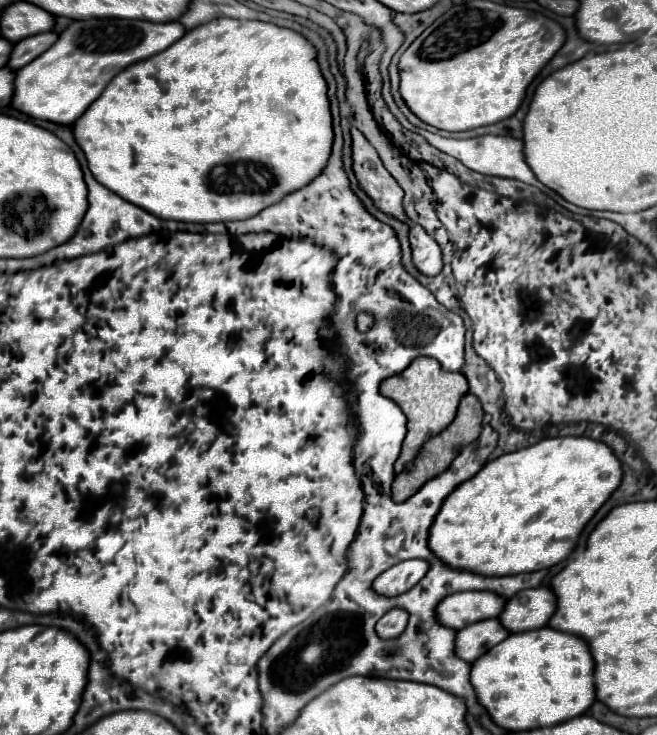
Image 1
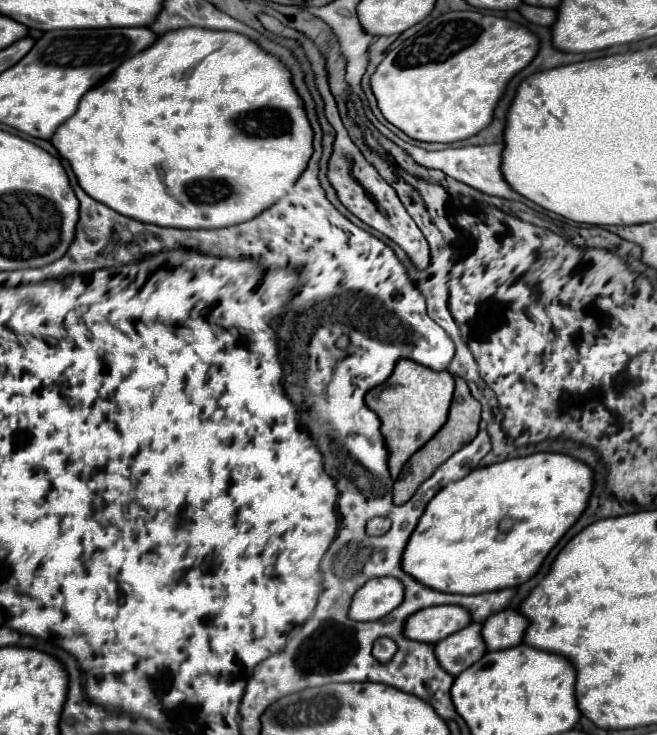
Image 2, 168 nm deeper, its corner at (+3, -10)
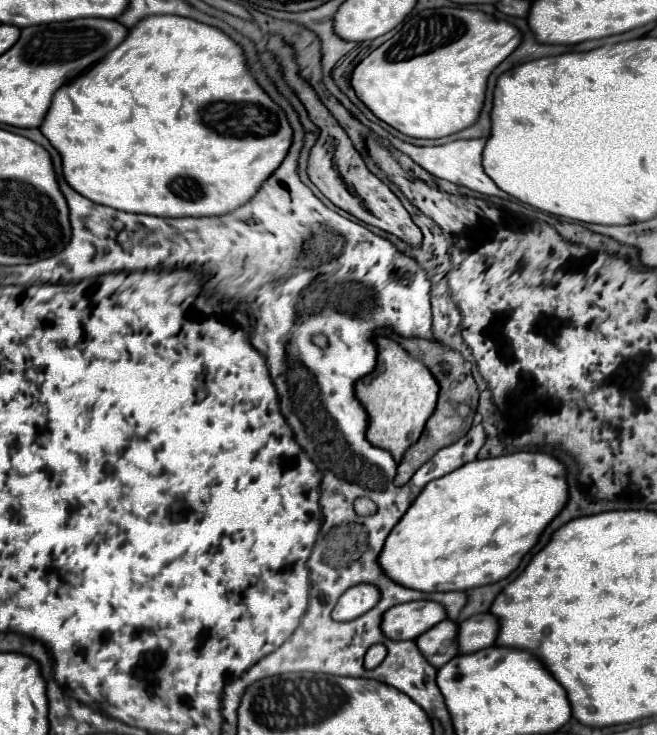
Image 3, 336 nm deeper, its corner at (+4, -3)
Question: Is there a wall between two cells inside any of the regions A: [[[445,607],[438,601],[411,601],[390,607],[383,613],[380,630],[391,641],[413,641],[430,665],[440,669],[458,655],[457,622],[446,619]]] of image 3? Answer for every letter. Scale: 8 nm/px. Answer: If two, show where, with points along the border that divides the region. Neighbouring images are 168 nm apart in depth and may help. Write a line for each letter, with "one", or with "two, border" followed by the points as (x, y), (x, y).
A: two, border (445, 619), (426, 628), (412, 640)

